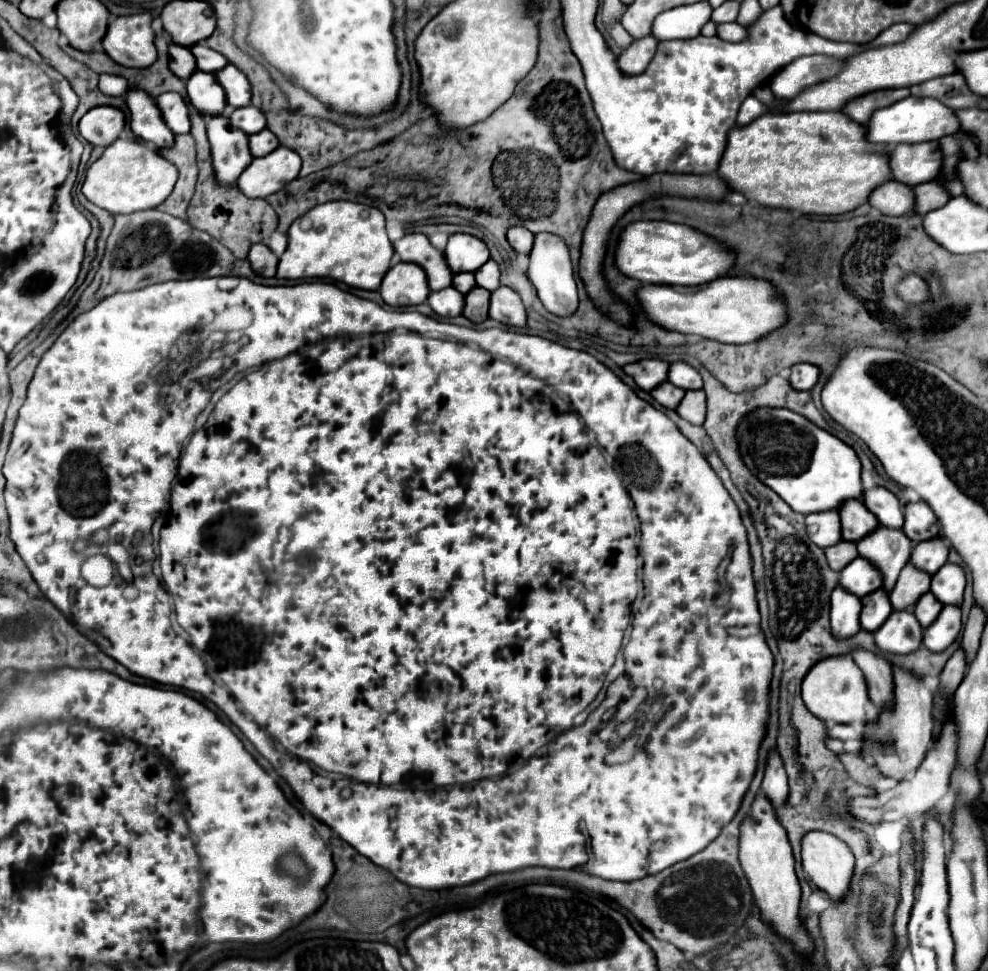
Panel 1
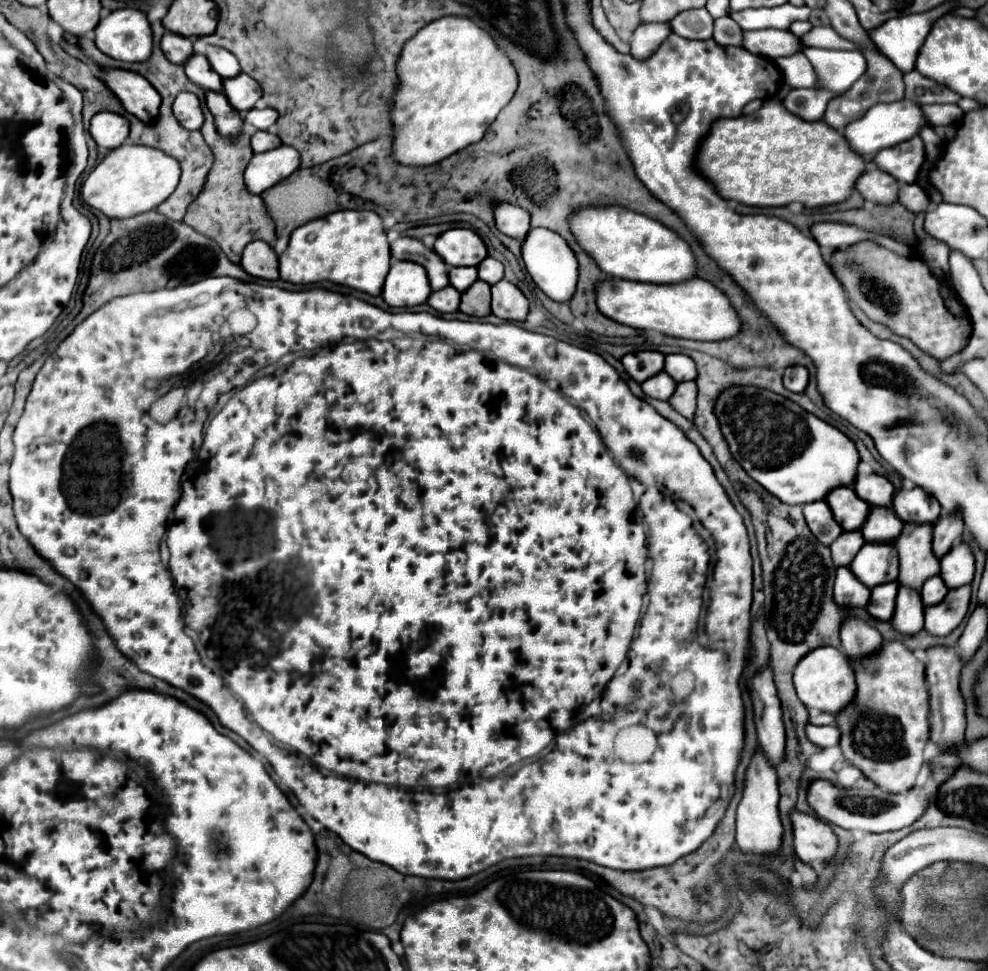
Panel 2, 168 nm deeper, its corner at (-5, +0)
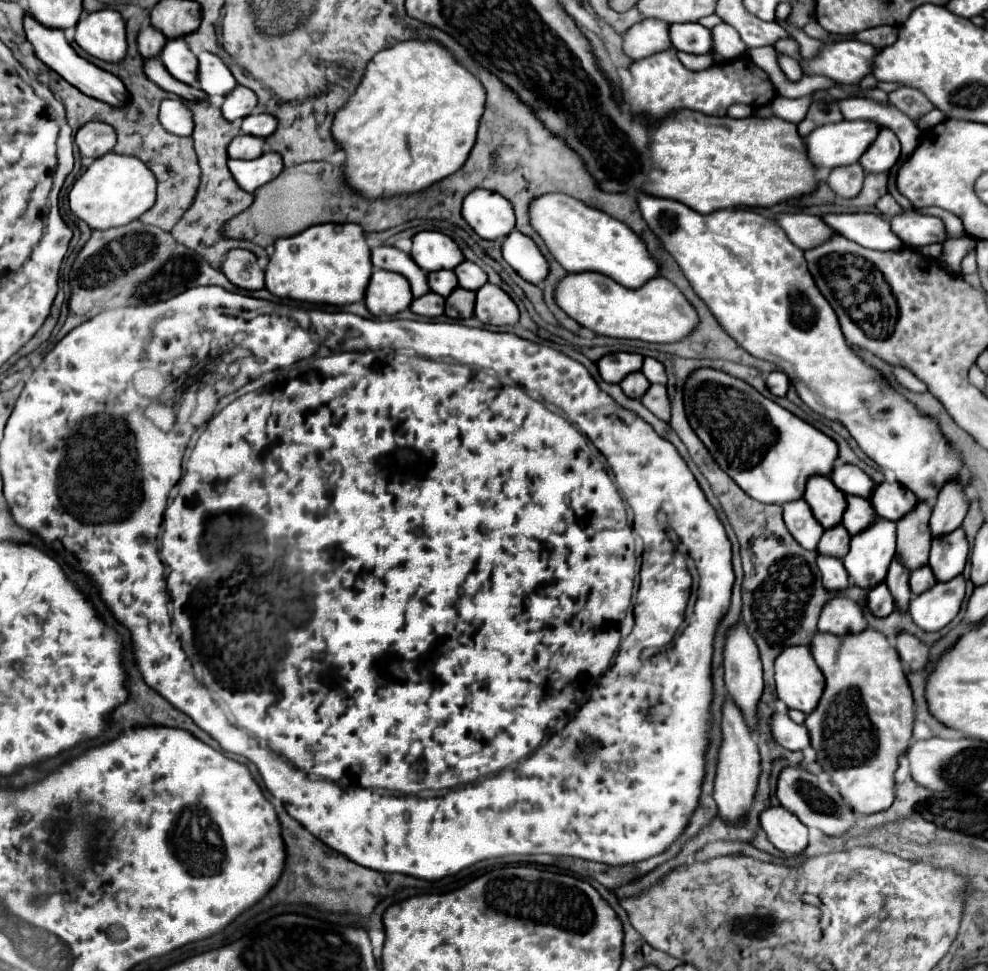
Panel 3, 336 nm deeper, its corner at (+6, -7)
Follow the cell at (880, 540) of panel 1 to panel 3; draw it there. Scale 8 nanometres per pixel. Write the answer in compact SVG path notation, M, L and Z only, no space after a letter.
M847 496L847 508L843 514L843 524L851 536L865 530L873 520L875 520L875 510L867 498Z

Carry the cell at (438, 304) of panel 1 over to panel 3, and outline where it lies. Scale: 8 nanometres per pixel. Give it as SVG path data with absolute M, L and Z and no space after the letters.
M427 292L423 294L421 298L415 298L409 306L411 312L419 314L419 316L425 316L425 318L437 318L443 314L445 310L445 298L439 296L439 294L433 294L433 292Z

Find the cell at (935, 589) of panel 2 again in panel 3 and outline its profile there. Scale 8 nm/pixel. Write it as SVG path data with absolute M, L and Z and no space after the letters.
M927 564L913 570L911 578L909 578L913 594L921 594L921 592L929 590L929 586L933 586L933 582L937 582L937 580L935 580L935 576L933 576L933 572L931 572L931 568Z

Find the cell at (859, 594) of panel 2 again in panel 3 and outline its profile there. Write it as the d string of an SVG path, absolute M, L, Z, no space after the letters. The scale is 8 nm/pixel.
M817 556L817 566L821 570L823 582L827 590L841 590L847 586L847 570L843 566L841 560L833 558L833 556Z

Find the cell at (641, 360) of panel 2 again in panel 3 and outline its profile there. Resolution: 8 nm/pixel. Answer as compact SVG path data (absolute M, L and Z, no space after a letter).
M613 352L613 354L605 354L601 360L597 360L597 368L605 382L617 384L627 374L641 370L641 360L643 360L641 354Z

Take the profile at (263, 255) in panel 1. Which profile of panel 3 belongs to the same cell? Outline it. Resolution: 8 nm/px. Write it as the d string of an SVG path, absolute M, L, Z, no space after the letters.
M229 250L223 264L221 272L227 276L227 280L243 290L259 290L265 286L263 270L257 266L257 258L249 250Z

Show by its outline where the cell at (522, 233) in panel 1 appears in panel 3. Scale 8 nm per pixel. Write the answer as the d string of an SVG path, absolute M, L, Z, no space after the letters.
M471 190L463 200L461 214L485 240L501 240L515 228L513 206L501 194L491 190Z

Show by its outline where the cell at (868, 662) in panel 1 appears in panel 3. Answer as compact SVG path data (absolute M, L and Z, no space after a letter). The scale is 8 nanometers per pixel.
M835 596L829 602L825 602L817 628L821 632L843 636L843 634L855 634L865 630L867 620L863 618L861 606L855 600Z

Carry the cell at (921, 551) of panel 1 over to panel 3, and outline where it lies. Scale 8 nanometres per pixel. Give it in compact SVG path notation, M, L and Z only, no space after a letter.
M949 480L939 490L933 516L931 516L931 534L937 538L959 528L969 510L969 496L965 484L959 480Z

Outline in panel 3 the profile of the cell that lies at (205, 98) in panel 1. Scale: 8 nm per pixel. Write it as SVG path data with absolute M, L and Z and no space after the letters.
M169 38L159 54L173 78L185 84L197 82L197 58L181 38Z

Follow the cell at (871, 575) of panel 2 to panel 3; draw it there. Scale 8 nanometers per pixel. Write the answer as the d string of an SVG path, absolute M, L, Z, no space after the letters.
M875 518L875 522L867 526L867 530L861 530L861 534L851 538L851 550L843 558L843 564L849 576L853 578L855 586L873 588L885 580L893 556L895 556L895 524L883 518Z

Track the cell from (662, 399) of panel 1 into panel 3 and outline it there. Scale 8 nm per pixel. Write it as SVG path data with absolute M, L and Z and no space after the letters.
M631 372L621 380L619 386L629 398L641 398L641 394L645 394L645 390L649 388L649 382L645 382L645 376L641 372Z

